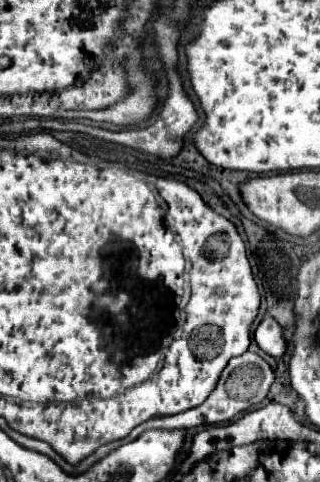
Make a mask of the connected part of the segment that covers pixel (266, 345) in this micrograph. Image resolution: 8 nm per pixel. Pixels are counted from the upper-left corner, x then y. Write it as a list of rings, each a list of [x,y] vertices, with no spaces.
[[[265,316],[261,320],[261,324],[257,326],[257,330],[255,330],[255,342],[257,342],[257,346],[263,352],[267,352],[273,358],[283,356],[283,352],[287,348],[285,340],[283,340],[283,330],[281,330],[281,326],[271,316]]]

